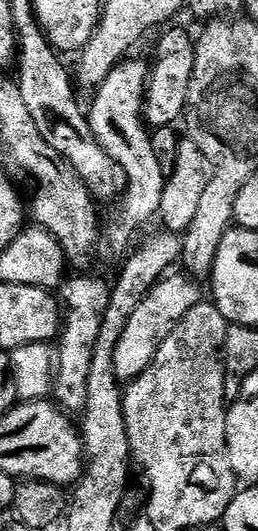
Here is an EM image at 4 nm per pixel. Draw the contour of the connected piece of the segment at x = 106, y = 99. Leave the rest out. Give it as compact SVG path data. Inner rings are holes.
M124 60L115 65L113 72L109 72L107 79L94 91L95 99L91 102L91 108L89 106L93 136L101 148L122 168L126 178L125 189L111 207L116 206L105 214L106 241L108 238L113 249L124 249L123 251L140 237L139 229L150 218L154 219L158 215L161 208L161 192L165 192L167 183L167 176L162 174L160 161L154 150L152 131L145 125L149 66L146 61L131 61Z

